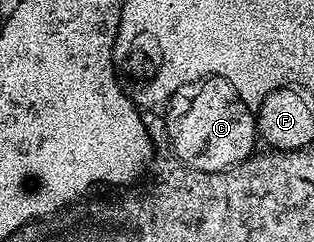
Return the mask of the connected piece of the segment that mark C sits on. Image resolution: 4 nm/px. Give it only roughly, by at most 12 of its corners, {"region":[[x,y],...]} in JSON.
{"region":[[209,76],[163,103],[181,163],[226,172],[249,160],[261,104]]}

